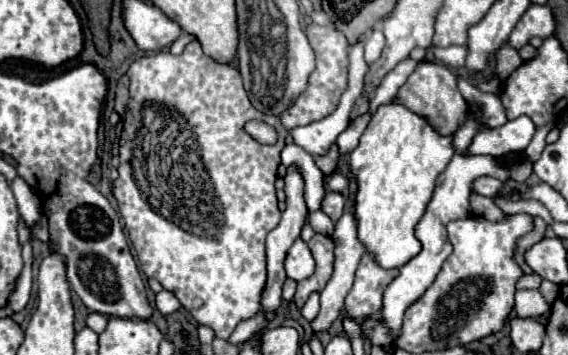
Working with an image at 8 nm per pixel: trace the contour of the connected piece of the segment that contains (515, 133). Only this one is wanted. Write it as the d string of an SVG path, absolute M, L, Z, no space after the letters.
M528 116L506 122L502 128L482 130L470 144L470 154L504 156L508 152L524 152L536 132L534 122Z

